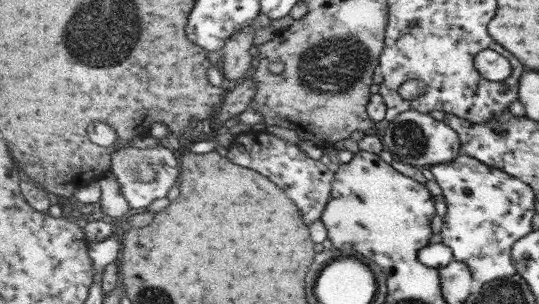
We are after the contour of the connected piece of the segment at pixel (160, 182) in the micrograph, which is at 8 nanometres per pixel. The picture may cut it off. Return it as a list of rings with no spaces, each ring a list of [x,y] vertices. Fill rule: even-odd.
[[[127,145],[115,149],[111,154],[110,172],[117,176],[121,189],[131,209],[146,209],[155,199],[163,199],[169,195],[171,187],[179,184],[181,179],[180,155],[163,146],[139,148]]]

